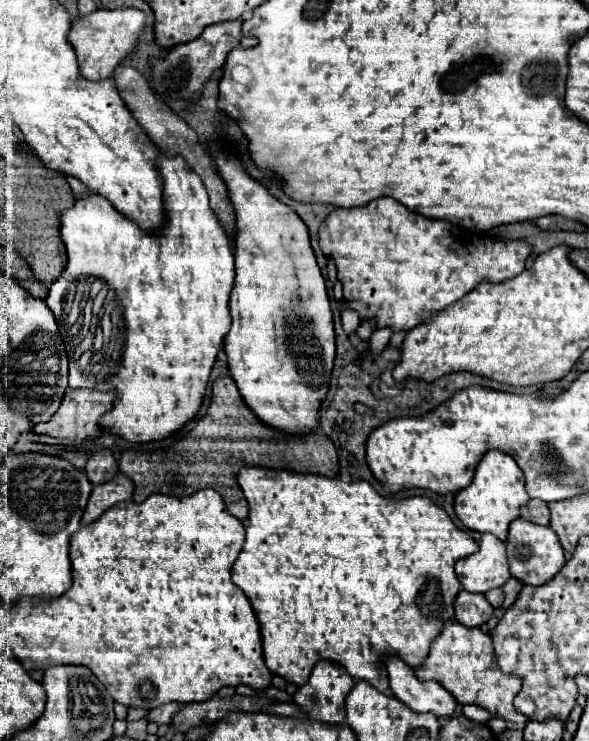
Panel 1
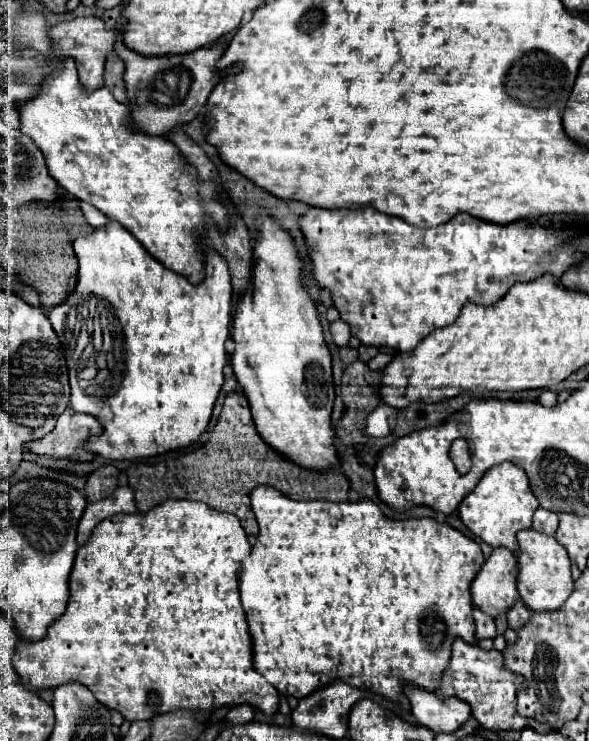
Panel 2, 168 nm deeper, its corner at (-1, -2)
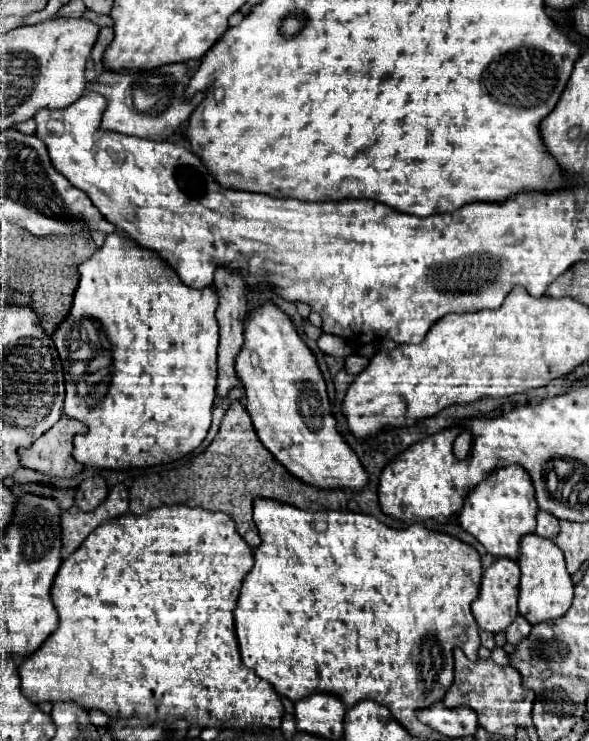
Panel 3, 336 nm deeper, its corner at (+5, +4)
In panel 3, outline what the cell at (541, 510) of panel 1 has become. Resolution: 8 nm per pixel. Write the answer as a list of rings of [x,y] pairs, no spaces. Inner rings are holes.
[[[547,511],[537,513],[537,529],[535,529],[537,535],[553,539],[557,535],[557,529],[559,529],[559,521],[553,515],[549,515]]]

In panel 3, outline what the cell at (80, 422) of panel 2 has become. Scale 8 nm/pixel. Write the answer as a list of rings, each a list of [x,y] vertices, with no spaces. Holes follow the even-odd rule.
[[[61,415],[61,419],[31,447],[19,449],[21,465],[57,477],[73,477],[81,473],[83,465],[73,457],[73,437],[77,433],[87,433],[87,425]]]

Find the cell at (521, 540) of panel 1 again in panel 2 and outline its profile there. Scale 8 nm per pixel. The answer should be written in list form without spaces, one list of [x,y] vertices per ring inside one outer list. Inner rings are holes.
[[[525,529],[517,533],[519,539],[519,577],[517,589],[523,603],[531,611],[555,611],[563,607],[563,601],[573,593],[573,577],[571,577],[571,561],[565,551],[557,543],[555,537],[543,535],[535,529]]]

